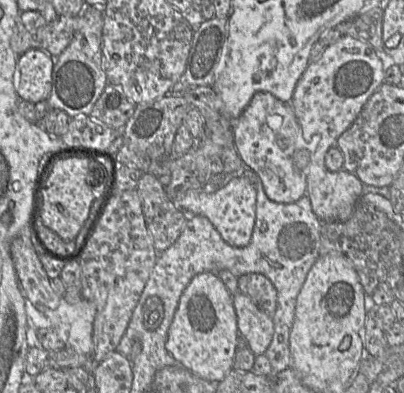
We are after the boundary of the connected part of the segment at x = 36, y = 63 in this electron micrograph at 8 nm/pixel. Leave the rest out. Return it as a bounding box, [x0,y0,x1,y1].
[16,49,54,104]

